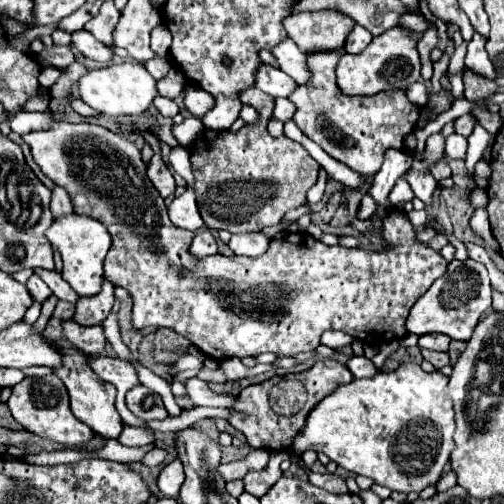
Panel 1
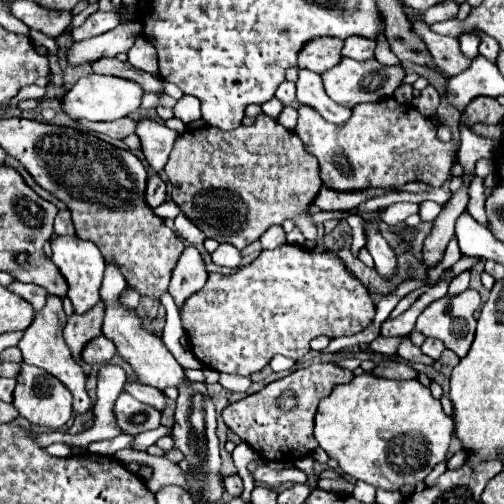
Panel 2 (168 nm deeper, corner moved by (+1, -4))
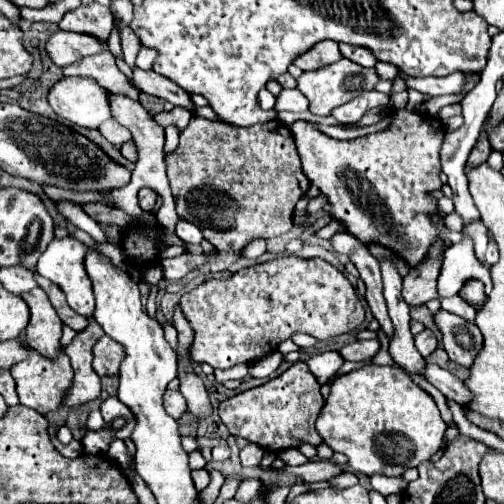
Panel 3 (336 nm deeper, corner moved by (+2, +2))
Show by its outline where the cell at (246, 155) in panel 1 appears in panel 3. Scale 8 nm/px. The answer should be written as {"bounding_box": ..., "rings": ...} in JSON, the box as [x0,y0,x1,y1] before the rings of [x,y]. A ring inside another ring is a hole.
{"bounding_box":[166,116,310,252],"rings":[[[192,116],[190,124],[180,132],[178,148],[166,156],[166,164],[178,216],[200,226],[204,238],[220,252],[242,252],[256,238],[286,234],[292,228],[296,202],[310,190],[306,174],[300,170],[292,132],[280,120],[240,128],[220,120]]]}

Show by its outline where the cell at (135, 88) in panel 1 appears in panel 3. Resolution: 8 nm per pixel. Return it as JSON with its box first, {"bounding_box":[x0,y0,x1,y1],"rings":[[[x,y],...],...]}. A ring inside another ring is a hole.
{"bounding_box":[48,76,112,128],"rings":[[[66,76],[48,94],[50,106],[58,116],[86,128],[98,128],[112,118],[110,98],[112,92],[86,76]]]}

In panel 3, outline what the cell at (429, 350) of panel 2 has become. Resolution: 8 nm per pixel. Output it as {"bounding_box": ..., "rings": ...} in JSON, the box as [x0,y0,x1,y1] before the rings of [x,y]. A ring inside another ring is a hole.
{"bounding_box":[414,330,438,358],"rings":[[[424,330],[418,336],[414,336],[414,344],[416,344],[416,350],[426,358],[438,348],[438,338],[432,330]]]}

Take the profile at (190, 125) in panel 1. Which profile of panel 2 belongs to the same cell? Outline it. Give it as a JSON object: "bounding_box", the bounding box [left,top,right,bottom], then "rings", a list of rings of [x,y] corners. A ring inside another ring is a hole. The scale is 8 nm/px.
{"bounding_box":[135,118,179,174],"rings":[[[143,118],[137,120],[135,134],[141,140],[141,152],[145,156],[145,162],[151,166],[155,174],[163,172],[165,162],[169,158],[169,152],[173,148],[173,140],[179,136],[177,132],[169,130],[165,124]]]}

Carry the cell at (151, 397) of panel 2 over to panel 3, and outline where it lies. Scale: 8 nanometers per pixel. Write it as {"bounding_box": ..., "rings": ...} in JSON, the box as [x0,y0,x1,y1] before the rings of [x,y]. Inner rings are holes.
{"bounding_box":[164,390,186,418],"rings":[[[166,390],[164,392],[164,408],[172,418],[180,418],[186,412],[186,400],[180,392]]]}

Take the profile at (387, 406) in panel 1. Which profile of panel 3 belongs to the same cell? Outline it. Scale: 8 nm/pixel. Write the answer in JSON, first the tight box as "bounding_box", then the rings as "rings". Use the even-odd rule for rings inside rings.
{"bounding_box":[316,364,446,476],"rings":[[[366,364],[332,384],[330,396],[318,414],[316,430],[334,452],[348,456],[350,470],[366,476],[402,476],[404,470],[430,460],[442,448],[446,422],[432,396],[414,384],[406,372]]]}

